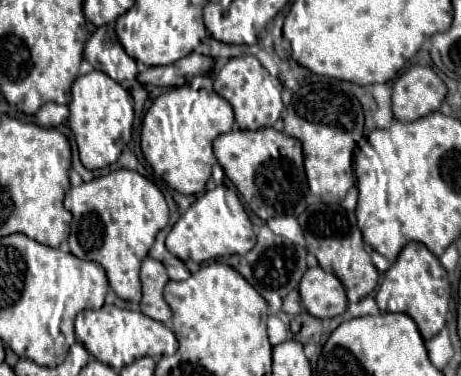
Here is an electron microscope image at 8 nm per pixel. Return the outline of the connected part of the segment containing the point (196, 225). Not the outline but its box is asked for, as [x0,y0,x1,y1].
[167,186,257,264]

